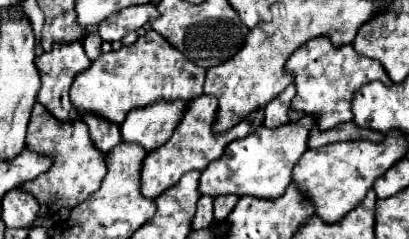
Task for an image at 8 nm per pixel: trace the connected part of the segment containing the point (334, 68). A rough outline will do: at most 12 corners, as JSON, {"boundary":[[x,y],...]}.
{"boundary":[[326,37],[294,51],[290,105],[320,131],[352,121],[364,83],[392,83],[378,61]]}

